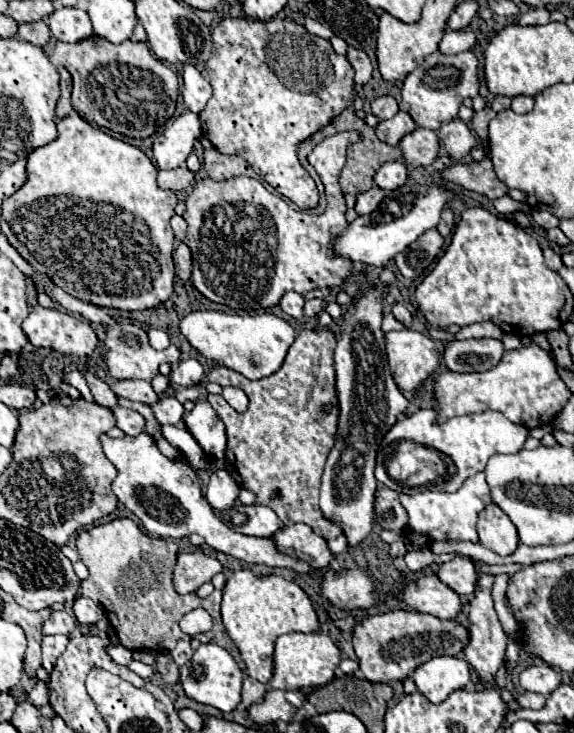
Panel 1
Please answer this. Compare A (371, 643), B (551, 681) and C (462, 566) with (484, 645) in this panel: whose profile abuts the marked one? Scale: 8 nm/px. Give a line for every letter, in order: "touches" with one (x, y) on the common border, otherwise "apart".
A: touches (467, 640)
B: apart
C: touches (475, 588)

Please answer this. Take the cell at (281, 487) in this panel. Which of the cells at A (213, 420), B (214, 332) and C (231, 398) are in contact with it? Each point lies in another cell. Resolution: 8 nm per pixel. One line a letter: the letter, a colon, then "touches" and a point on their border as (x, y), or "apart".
A: touches (221, 422)
B: touches (263, 377)
C: touches (245, 394)

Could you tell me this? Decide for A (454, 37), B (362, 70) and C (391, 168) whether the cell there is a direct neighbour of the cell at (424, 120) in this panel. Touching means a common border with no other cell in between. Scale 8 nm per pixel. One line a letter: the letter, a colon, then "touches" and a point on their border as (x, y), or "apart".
A: touches (454, 53)
B: apart
C: apart

